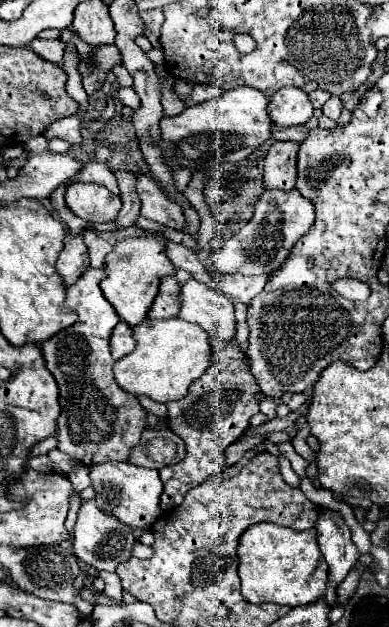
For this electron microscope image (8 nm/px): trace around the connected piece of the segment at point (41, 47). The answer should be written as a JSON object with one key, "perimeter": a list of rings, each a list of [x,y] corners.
{"perimeter":[[[35,38],[35,40],[31,42],[31,46],[33,46],[33,50],[35,50],[41,58],[45,58],[45,60],[49,60],[49,62],[55,62],[55,64],[61,64],[61,62],[63,62],[65,44],[63,44],[61,40],[39,40],[39,38]]]}

